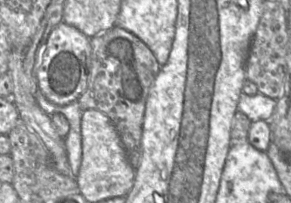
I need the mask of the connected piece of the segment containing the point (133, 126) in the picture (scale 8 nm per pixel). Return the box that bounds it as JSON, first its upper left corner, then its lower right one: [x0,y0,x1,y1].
[77,26,159,169]

